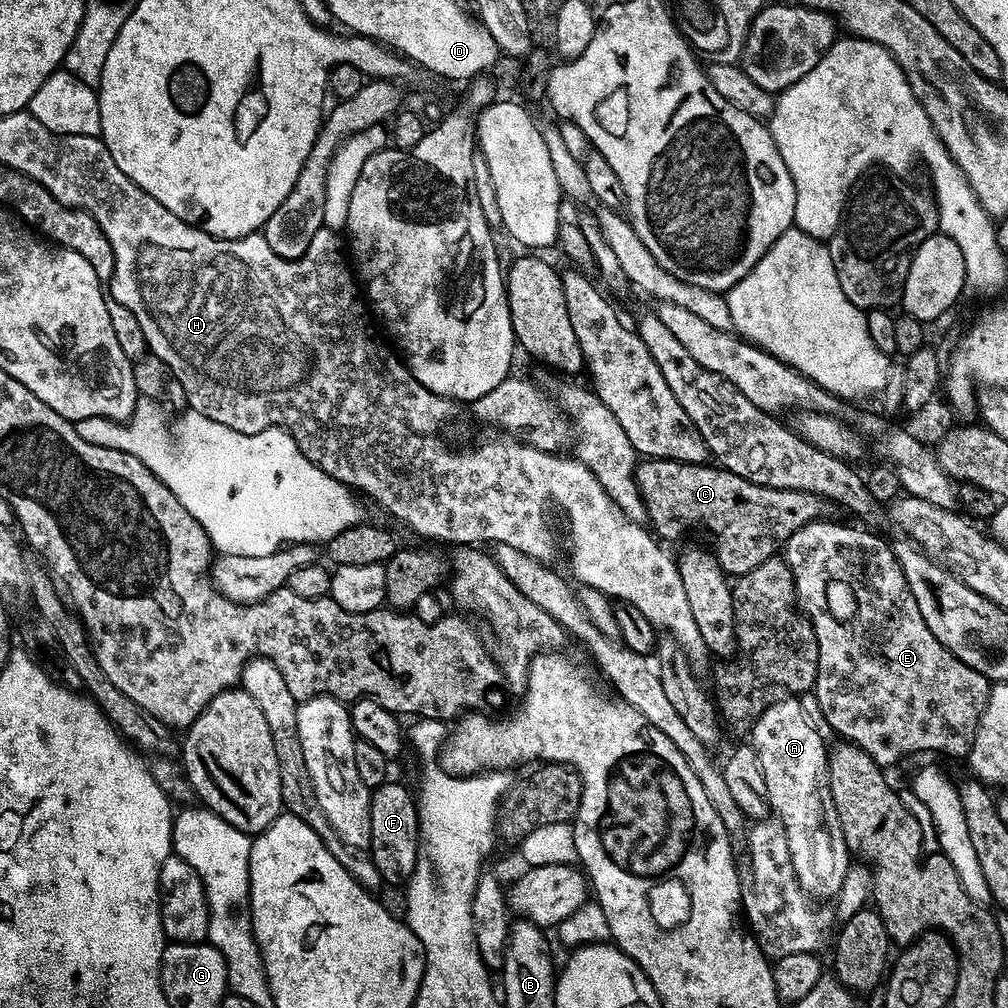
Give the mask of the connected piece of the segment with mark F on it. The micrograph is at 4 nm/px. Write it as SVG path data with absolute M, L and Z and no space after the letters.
M385 782L371 789L370 855L378 866L381 881L387 884L407 885L422 856L420 810L417 797L404 784Z

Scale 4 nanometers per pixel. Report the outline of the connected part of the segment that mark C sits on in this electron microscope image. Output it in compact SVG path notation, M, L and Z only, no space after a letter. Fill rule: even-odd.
M655 456L637 463L635 480L644 500L645 515L649 523L652 522L653 531L666 542L682 537L698 524L708 524L708 530L714 536L712 548L716 559L723 566L724 572L734 578L747 575L754 567L777 555L790 536L812 520L819 519L826 506L823 497L813 492L764 487L721 468L720 465L684 462L680 459ZM656 500L664 500L664 508L660 508L660 512L656 512Z

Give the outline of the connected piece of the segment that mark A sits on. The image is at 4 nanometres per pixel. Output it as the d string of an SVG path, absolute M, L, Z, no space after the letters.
M773 699L750 724L750 743L760 753L768 806L784 828L798 882L813 898L836 898L850 867L850 849L844 841L844 831L840 829L838 810L828 785L830 748L824 745L807 710L796 701L799 699L784 699L788 700Z

